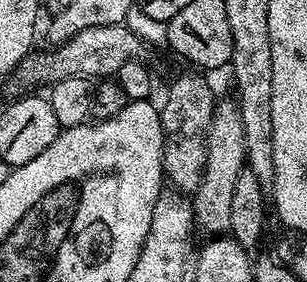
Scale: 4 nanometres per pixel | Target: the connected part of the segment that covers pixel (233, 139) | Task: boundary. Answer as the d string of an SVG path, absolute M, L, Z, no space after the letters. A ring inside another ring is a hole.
M218 100L213 106L213 118L207 135L205 170L196 193L192 194L193 219L198 230L208 235L225 235L231 223L231 195L239 175L246 172L243 119L236 100Z

